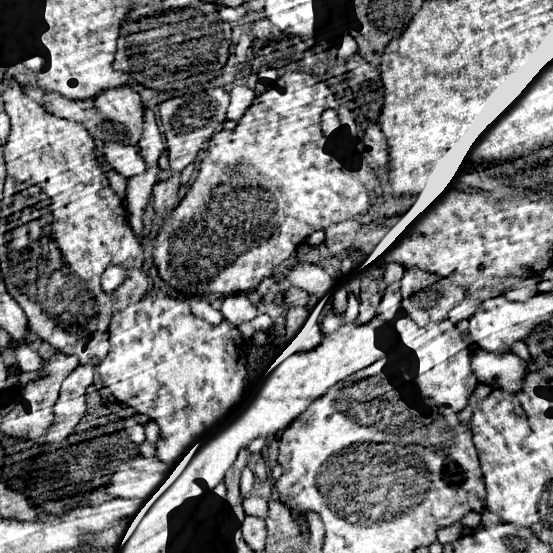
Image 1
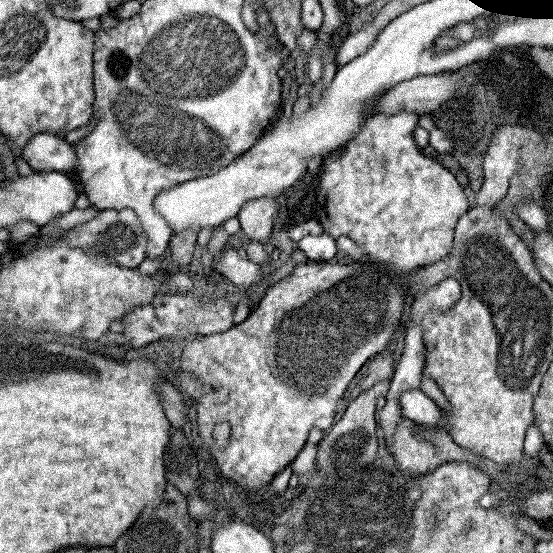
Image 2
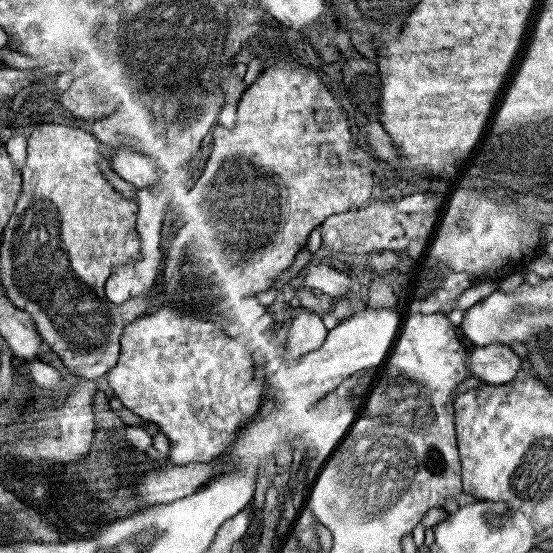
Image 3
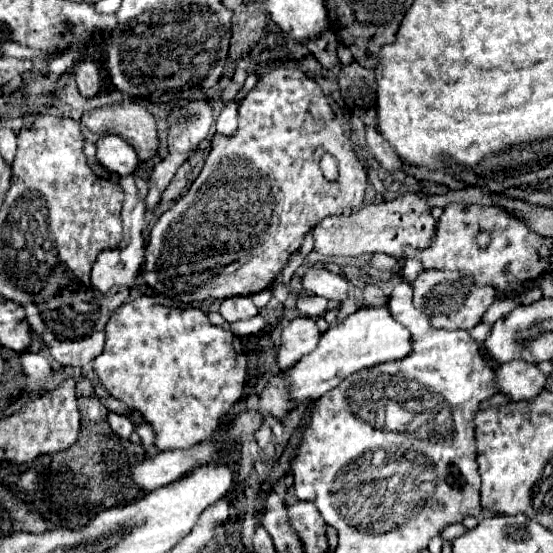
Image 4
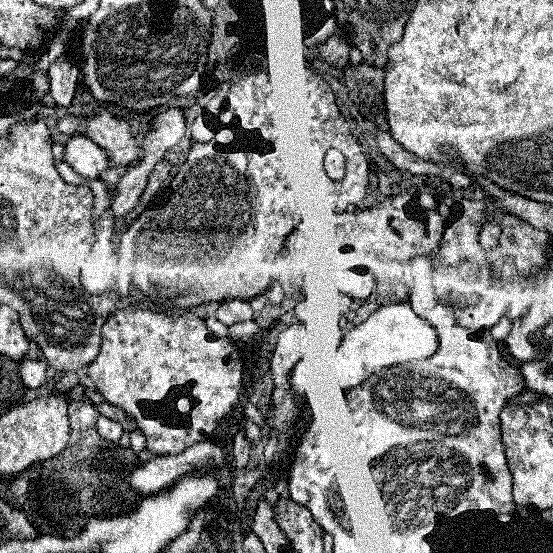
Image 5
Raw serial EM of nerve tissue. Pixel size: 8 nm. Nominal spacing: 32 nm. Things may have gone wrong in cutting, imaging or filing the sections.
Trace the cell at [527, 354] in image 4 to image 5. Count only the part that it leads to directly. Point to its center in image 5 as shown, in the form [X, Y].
[545, 334]

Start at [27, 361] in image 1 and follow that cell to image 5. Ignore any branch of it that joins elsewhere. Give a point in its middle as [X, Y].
[33, 372]

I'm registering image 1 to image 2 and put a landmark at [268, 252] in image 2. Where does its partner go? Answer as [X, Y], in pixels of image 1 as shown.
[287, 299]

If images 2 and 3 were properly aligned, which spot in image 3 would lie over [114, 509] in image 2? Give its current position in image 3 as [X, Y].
[427, 30]

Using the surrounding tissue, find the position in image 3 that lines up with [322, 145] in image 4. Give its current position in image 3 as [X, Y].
[327, 142]

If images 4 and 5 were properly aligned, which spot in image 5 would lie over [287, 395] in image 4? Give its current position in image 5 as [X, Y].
[281, 399]

